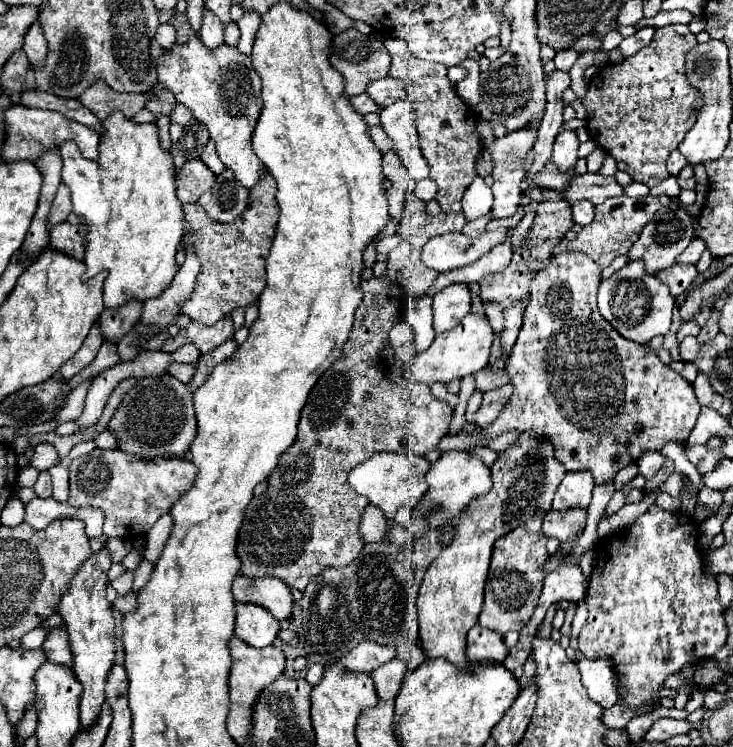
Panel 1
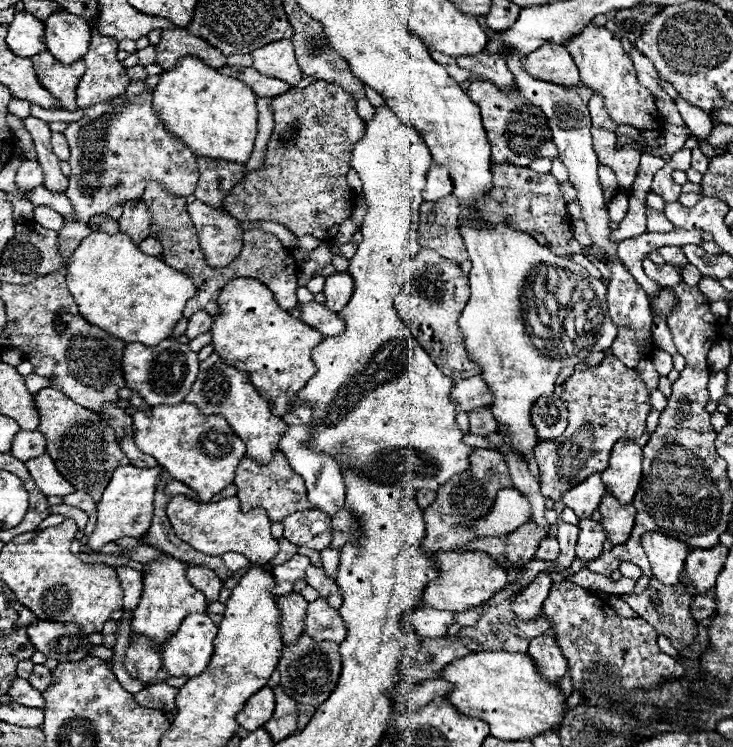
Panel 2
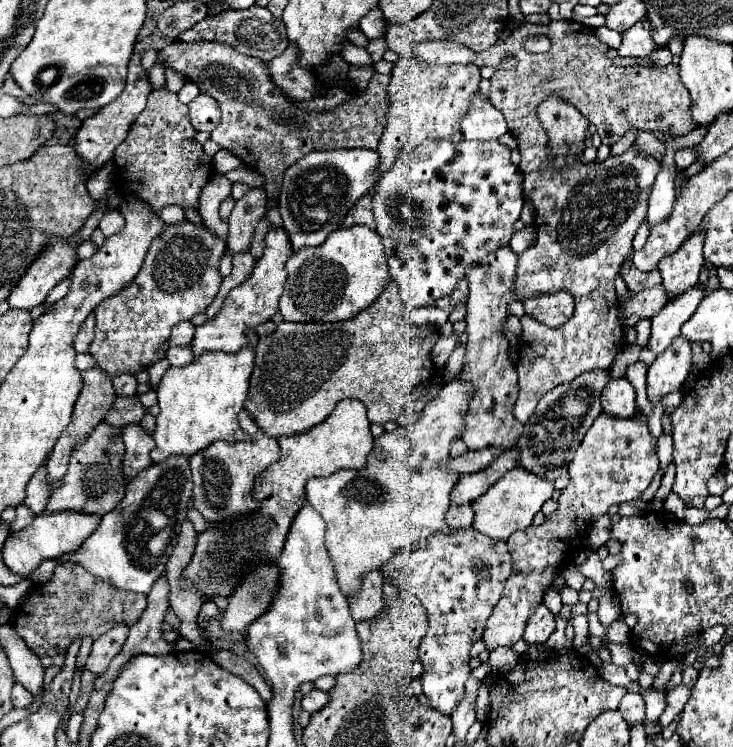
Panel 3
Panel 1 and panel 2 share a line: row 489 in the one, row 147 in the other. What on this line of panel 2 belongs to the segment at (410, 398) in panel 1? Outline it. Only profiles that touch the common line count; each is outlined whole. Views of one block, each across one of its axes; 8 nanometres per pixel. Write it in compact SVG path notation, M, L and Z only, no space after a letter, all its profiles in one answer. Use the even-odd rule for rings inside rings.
M312 82L306 88L290 88L288 92L270 100L274 112L274 132L268 142L264 166L244 176L244 180L224 198L224 210L238 220L268 220L290 228L296 236L312 234L320 240L332 240L336 228L352 216L356 194L346 182L350 170L352 142L364 134L364 122L356 114L356 100L352 94L340 90L330 82Z

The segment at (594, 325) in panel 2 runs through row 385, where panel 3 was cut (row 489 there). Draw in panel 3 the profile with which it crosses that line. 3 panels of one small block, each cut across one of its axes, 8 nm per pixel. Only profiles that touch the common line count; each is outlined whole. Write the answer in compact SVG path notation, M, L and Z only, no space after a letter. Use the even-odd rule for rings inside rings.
M516 466L514 470L506 472L494 486L486 490L478 500L472 502L474 510L474 528L482 532L484 536L496 538L496 540L508 540L508 536L516 530L526 530L532 524L532 518L536 512L540 512L542 504L552 498L554 494L554 482L536 476L534 472L528 472L522 466Z

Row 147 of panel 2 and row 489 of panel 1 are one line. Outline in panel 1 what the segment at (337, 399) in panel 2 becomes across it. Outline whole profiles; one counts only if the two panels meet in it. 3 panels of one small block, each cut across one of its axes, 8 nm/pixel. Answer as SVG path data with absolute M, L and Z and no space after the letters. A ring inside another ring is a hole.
M380 452L372 454L368 460L364 460L360 466L352 468L348 476L348 484L362 496L370 500L370 504L378 506L386 518L392 518L400 506L416 506L418 500L428 490L428 484L424 480L424 474L428 472L430 462L422 456L414 454L390 454Z

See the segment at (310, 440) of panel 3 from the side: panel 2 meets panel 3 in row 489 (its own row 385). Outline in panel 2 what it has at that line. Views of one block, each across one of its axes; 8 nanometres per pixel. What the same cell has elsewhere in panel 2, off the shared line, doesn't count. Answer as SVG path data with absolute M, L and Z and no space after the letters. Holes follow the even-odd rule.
M234 278L228 282L228 286L220 290L218 302L222 312L216 316L210 330L214 350L228 364L252 374L252 384L258 388L276 416L292 412L296 404L290 400L298 396L298 392L316 372L310 352L320 344L320 340L324 340L324 336L282 310L274 300L272 290L250 278Z

